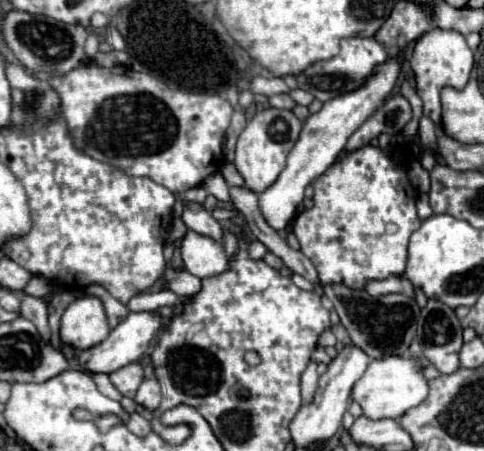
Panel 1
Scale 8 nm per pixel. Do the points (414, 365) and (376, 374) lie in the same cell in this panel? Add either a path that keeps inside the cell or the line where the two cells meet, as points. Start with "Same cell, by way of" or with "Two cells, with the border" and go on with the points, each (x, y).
Same cell, by way of (395, 370)

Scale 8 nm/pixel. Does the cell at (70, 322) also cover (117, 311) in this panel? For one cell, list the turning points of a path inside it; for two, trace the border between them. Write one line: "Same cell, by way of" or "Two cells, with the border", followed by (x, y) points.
Two cells, with the border (86, 294), (99, 296), (103, 300), (103, 305), (105, 306), (107, 319), (110, 328), (112, 328)

